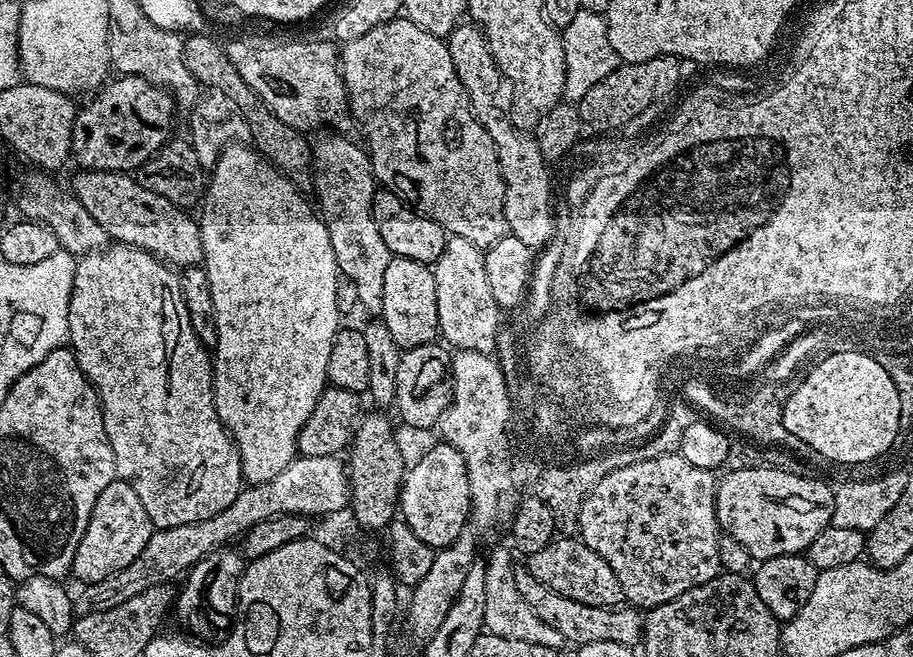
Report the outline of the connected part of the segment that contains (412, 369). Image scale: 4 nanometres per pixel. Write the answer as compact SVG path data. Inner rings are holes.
M433 342L414 346L401 351L398 362L398 390L396 391L395 411L400 411L399 419L410 426L435 429L442 414L452 401L452 356L443 343Z

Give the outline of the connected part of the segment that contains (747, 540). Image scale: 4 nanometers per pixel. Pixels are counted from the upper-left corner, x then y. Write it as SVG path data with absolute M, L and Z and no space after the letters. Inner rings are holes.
M751 468L750 470L725 471L716 485L716 517L721 529L746 546L753 561L769 560L775 556L795 556L803 553L818 538L823 528L832 523L834 498L833 485L812 480L811 475L786 474L773 468Z

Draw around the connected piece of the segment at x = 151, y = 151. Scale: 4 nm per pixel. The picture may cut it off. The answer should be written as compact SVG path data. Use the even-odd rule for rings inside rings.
M121 75L115 77L116 80L111 79L108 83L105 83L92 97L94 97L90 104L84 105L79 109L76 113L76 118L74 122L74 126L72 127L71 132L71 144L72 144L72 158L80 164L78 165L81 169L90 170L102 170L103 172L132 172L138 169L143 163L148 161L163 145L165 145L171 133L170 128L172 126L172 120L174 118L174 112L176 113L176 105L173 99L172 94L168 92L166 89L156 86L148 81L146 81L143 77L138 75Z

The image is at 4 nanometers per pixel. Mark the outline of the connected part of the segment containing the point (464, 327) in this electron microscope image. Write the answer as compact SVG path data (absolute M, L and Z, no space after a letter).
M449 235L432 273L438 294L439 335L443 343L456 350L491 353L496 347L496 336L502 329L502 310L490 291L483 251L466 238Z

